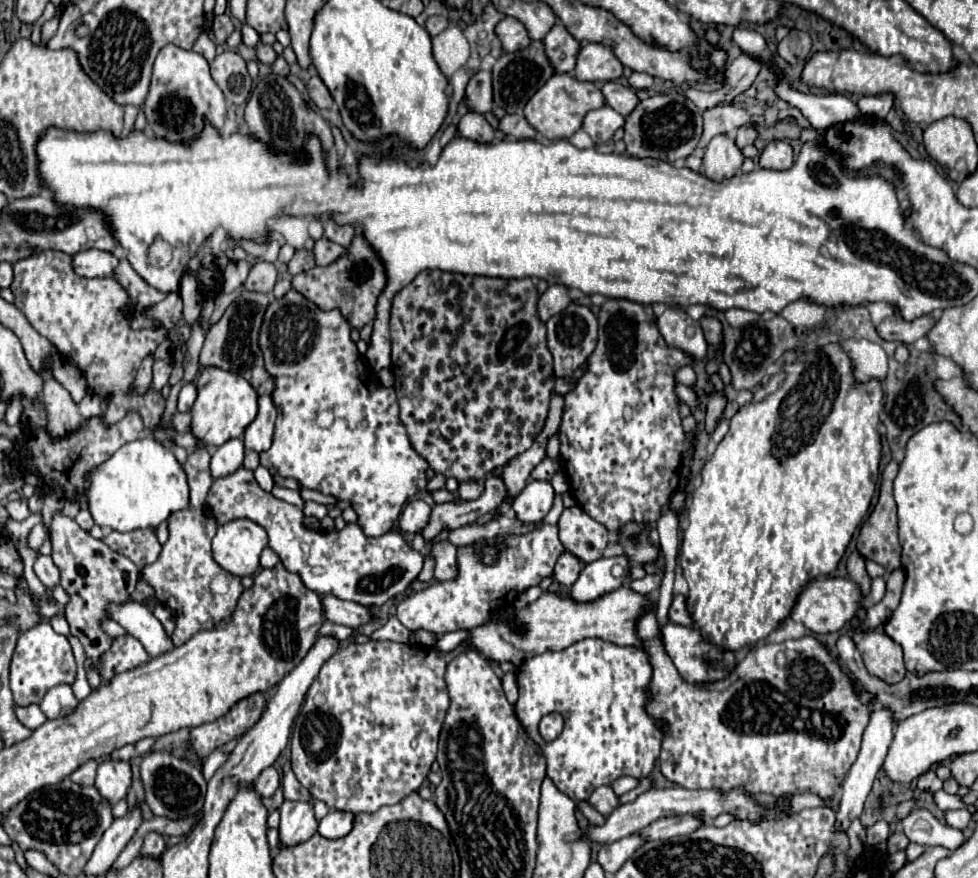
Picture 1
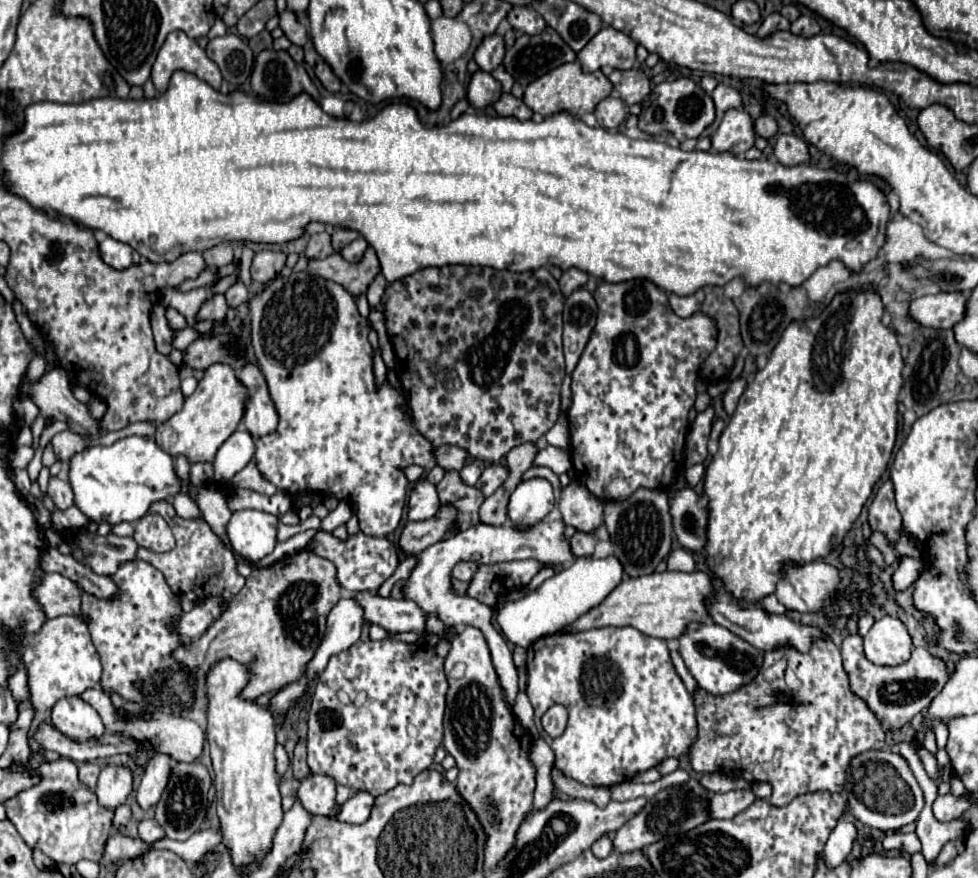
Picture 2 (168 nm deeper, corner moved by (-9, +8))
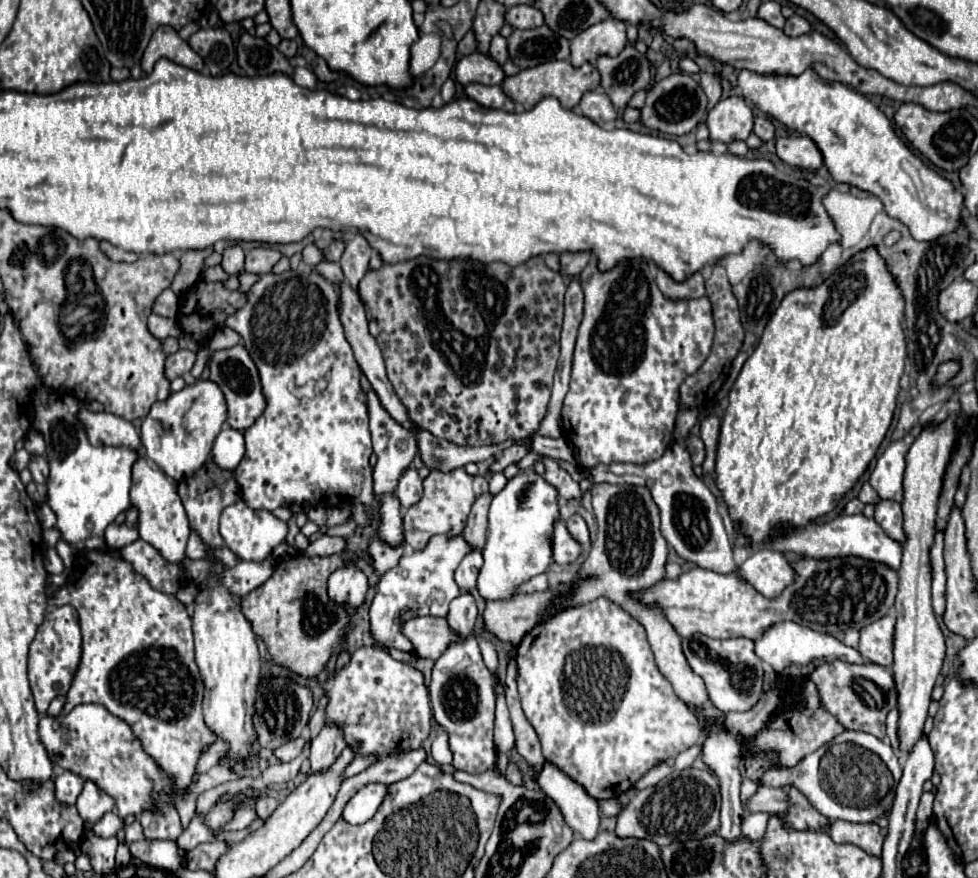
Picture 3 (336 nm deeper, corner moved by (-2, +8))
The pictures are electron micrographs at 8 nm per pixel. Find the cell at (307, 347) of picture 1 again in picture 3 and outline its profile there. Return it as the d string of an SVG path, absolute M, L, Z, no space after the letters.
M306 269L302 273L298 271L286 271L282 275L274 275L274 273L266 273L262 275L262 279L258 283L254 283L250 287L250 297L248 303L238 309L232 317L228 317L226 325L232 327L234 331L238 331L244 337L244 347L250 351L258 371L260 371L260 381L262 381L262 389L264 389L264 397L266 397L266 409L264 413L254 421L252 427L248 427L244 431L246 437L246 453L244 459L238 463L238 467L234 469L234 479L240 485L242 491L242 499L248 507L252 509L266 509L266 511L274 511L278 507L288 507L288 505L316 505L320 499L326 505L340 505L340 503L354 503L352 513L358 525L366 525L370 523L366 511L374 501L372 495L372 467L370 467L370 455L372 455L372 443L370 443L370 429L368 429L368 409L366 409L366 393L360 387L360 367L352 355L352 347L344 337L344 327L338 319L338 291L336 287L326 281L318 271L314 269Z

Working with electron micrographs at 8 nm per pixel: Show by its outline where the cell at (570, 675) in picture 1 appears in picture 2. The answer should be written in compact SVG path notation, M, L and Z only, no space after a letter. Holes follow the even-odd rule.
M601 627L583 633L555 633L527 649L527 697L535 709L539 735L555 753L555 763L565 777L583 785L611 787L633 779L635 773L657 767L667 757L685 755L697 739L695 707L677 675L663 639L647 637L633 627ZM555 703L565 705L569 723L563 737L551 739L541 727L541 715Z

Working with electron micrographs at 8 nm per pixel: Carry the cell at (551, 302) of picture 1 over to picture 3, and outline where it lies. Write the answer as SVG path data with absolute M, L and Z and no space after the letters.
M566 251L566 253L562 253L560 255L560 273L570 275L570 277L580 275L580 271L586 267L590 257L592 257L590 251L578 251L578 253Z

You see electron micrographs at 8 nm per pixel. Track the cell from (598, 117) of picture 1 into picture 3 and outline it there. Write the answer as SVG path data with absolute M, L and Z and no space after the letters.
M598 89L596 91L588 91L582 97L580 111L582 111L582 115L590 117L598 125L604 125L608 121L614 121L618 117L618 113L616 113L614 105L610 103L608 95L606 93L598 93Z

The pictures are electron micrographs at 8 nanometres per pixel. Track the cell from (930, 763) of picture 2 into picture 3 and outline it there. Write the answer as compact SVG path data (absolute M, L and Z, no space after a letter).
M890 709L888 717L886 717L886 737L890 739L890 745L894 749L898 749L898 711Z

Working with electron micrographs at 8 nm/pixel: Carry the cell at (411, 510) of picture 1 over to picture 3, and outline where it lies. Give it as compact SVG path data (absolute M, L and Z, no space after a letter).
M406 469L402 473L402 477L400 477L396 493L398 493L398 499L400 499L404 509L408 509L410 505L418 503L418 499L422 497L422 479L420 479L418 471Z

